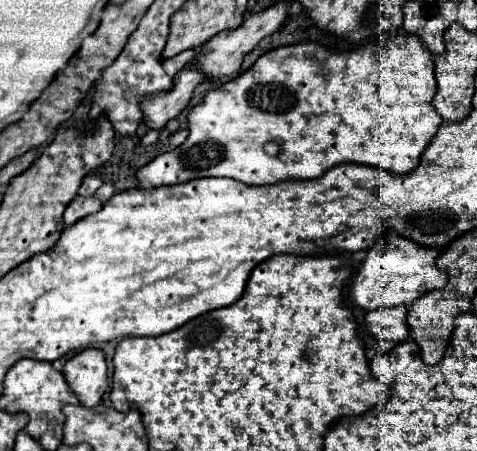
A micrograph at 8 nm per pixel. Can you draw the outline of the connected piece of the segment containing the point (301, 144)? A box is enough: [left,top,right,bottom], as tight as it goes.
[136,32,442,188]

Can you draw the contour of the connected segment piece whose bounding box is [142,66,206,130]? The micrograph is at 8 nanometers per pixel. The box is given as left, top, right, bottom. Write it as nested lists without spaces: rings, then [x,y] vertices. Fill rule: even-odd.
[[[194,66],[182,68],[174,76],[174,84],[168,92],[154,94],[142,100],[142,110],[144,110],[144,122],[150,128],[164,128],[168,120],[176,118],[190,102],[194,88],[204,80],[204,72],[200,72]]]

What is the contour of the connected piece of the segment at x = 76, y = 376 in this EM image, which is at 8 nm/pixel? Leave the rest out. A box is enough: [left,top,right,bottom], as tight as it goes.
[64,348,108,406]

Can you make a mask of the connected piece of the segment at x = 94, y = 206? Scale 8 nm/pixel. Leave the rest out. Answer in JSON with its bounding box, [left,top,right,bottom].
[64,196,102,226]

